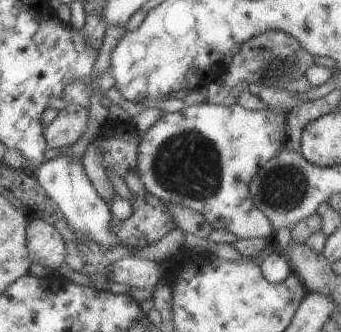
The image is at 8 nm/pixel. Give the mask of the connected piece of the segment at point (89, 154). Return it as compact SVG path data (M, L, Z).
M94 139L89 141L86 149L81 157L83 169L96 190L96 193L106 202L113 201L116 196L108 177L105 174L105 167L102 161L102 153L98 149L98 145L94 143Z

